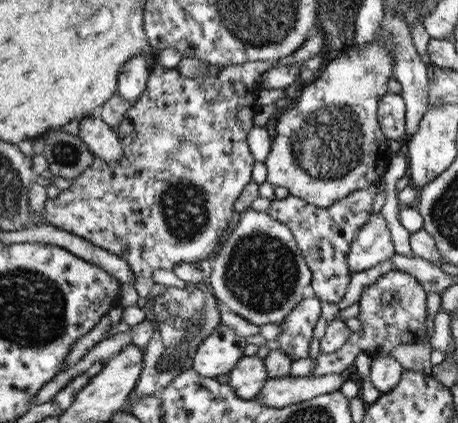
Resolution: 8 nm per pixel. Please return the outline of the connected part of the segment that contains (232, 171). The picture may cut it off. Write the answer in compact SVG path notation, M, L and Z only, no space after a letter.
M317 29L298 51L276 64L250 62L229 66L222 68L216 78L205 75L187 79L176 68L165 69L153 64L142 95L114 128L124 147L124 154L118 162L105 162L95 157L84 172L71 179L72 185L68 189L62 190L55 198L47 199L46 221L124 258L134 273L134 287L142 297L148 296L156 287L152 279L154 270L172 270L178 264L208 259L208 255L218 247L220 237L234 215L232 207L252 183L256 158L249 147L248 131L255 127L254 115L258 111L256 97L260 89L258 79L274 67L297 65L312 59L321 52L324 39L322 31Z

